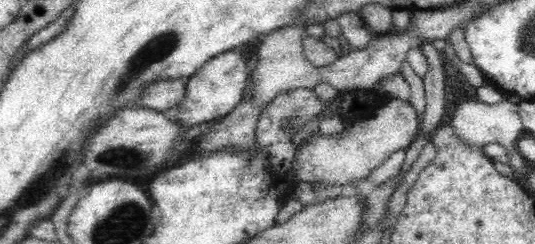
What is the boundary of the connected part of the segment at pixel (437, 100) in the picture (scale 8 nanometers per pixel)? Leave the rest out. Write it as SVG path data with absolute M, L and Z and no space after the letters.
M424 40L416 45L424 54L430 70L424 81L426 111L420 123L420 131L424 132L429 141L432 139L430 134L434 134L439 129L446 107L445 85L443 73L441 73L442 57L430 43L431 41Z

